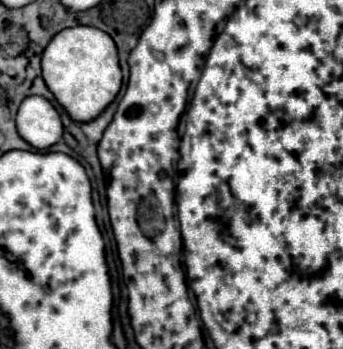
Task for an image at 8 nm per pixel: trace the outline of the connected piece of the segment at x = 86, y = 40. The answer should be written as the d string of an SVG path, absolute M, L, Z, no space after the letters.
M88 25L62 29L42 53L42 77L56 101L74 121L96 119L118 95L122 87L122 69L112 37Z

